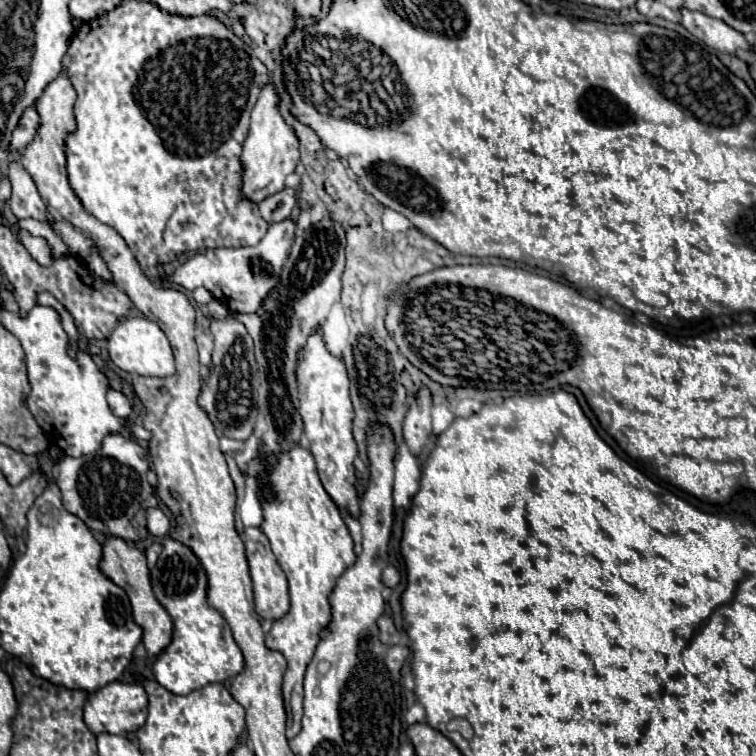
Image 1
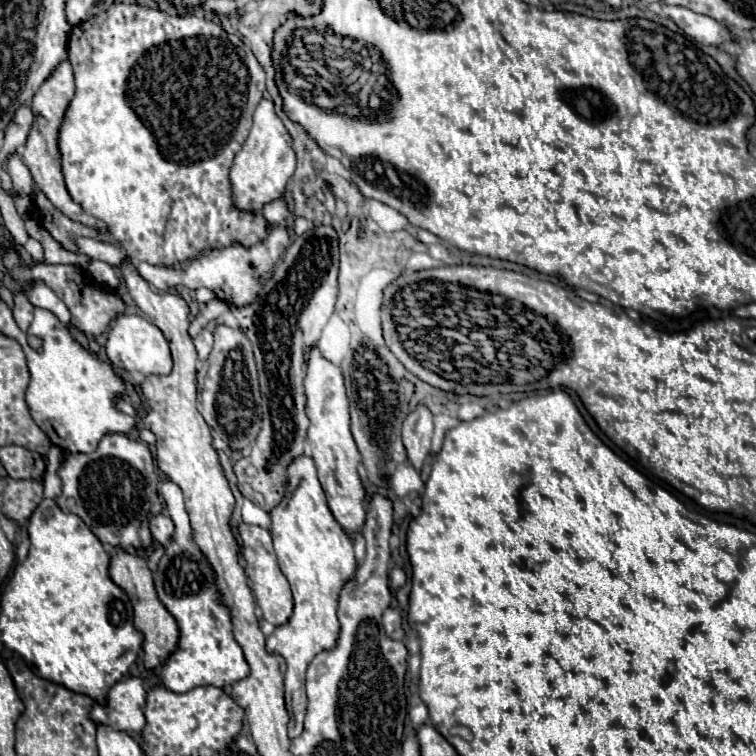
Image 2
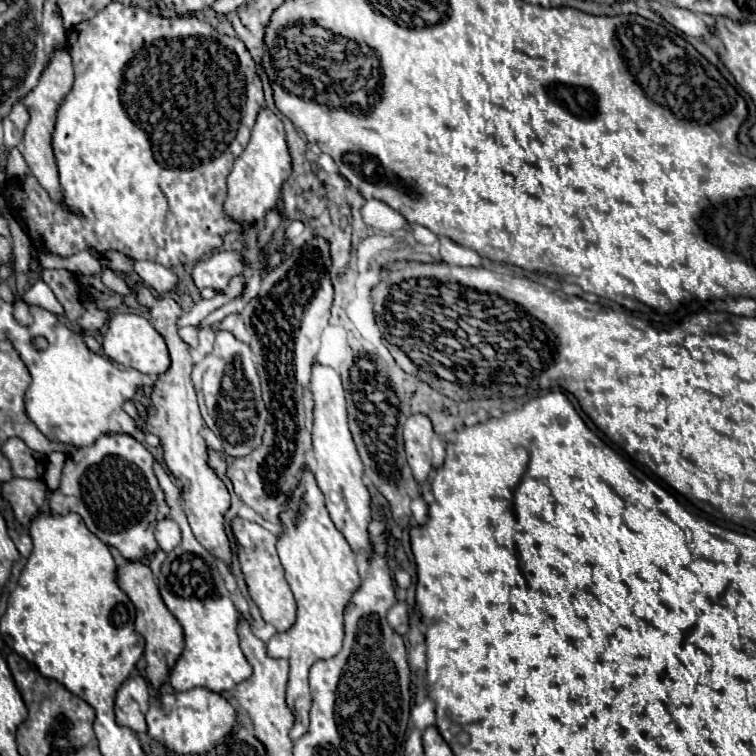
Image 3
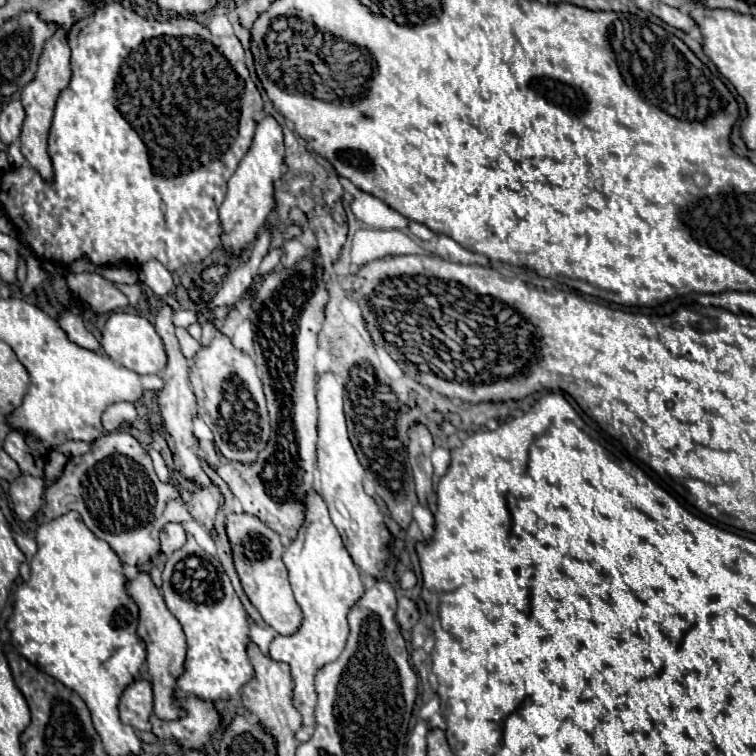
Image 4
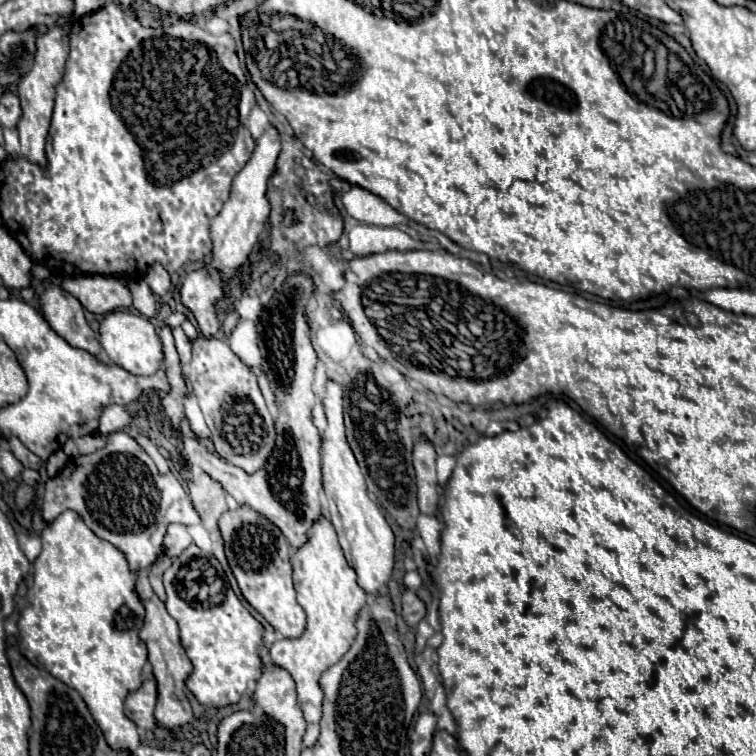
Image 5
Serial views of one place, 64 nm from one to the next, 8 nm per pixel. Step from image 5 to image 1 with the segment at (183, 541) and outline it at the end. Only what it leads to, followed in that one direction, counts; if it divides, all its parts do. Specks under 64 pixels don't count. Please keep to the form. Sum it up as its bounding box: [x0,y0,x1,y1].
[146,508,172,538]

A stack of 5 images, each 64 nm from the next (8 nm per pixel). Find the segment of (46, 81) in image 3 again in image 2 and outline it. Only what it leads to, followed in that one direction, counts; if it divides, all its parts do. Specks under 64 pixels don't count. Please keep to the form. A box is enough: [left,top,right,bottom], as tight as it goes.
[22,60,104,228]

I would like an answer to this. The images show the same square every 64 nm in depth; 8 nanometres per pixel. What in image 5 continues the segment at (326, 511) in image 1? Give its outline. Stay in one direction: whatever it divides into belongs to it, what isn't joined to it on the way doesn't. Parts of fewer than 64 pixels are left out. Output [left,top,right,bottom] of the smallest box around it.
[270,518,366,746]

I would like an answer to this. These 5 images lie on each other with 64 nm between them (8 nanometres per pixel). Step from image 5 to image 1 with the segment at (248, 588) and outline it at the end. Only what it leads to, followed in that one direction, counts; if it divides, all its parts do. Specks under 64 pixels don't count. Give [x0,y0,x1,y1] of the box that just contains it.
[244,528,290,620]

